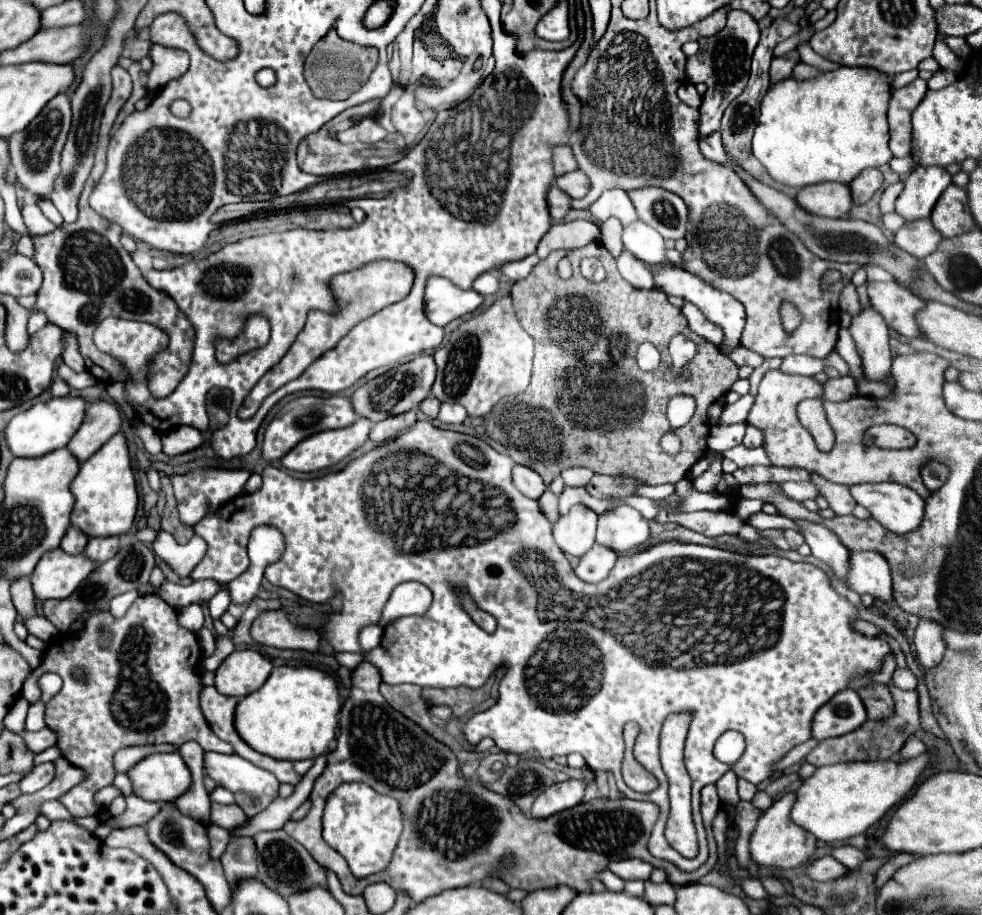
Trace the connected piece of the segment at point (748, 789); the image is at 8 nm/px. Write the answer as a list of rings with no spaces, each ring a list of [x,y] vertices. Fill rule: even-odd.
[[[738,778],[738,794],[740,794],[740,800],[752,800],[752,796],[756,794],[756,786],[750,784],[748,780],[744,778]]]

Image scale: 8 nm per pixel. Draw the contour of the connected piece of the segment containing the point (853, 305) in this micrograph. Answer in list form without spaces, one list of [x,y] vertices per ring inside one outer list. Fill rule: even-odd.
[[[846,284],[842,294],[840,294],[840,308],[844,312],[848,312],[850,316],[856,316],[860,312],[860,302],[858,302],[858,294],[856,294],[856,288],[854,284]]]

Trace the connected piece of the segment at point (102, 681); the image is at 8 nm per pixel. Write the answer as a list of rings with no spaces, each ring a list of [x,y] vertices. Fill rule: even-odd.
[[[138,596],[130,610],[126,612],[124,618],[116,620],[110,612],[98,612],[92,614],[86,620],[86,630],[84,634],[58,634],[44,650],[44,660],[38,668],[34,668],[28,678],[22,684],[20,696],[26,698],[28,702],[38,702],[40,700],[40,686],[38,678],[44,672],[56,672],[62,680],[64,686],[62,690],[46,702],[46,724],[58,732],[58,748],[62,756],[72,762],[74,766],[82,768],[88,778],[74,786],[68,794],[60,798],[60,802],[70,810],[72,816],[82,818],[82,816],[92,816],[98,812],[94,806],[94,794],[102,786],[112,784],[114,780],[114,768],[112,768],[112,756],[118,748],[124,746],[134,746],[134,744],[174,744],[182,746],[188,740],[198,742],[206,752],[224,752],[232,754],[232,746],[220,740],[210,726],[206,724],[206,718],[202,716],[200,704],[198,704],[198,694],[202,688],[202,680],[196,674],[200,666],[202,650],[198,646],[196,634],[182,628],[178,624],[178,614],[172,606],[168,606],[164,600],[158,596]],[[102,630],[114,632],[110,646],[100,646],[100,634]],[[74,670],[82,670],[84,676],[76,678]]]

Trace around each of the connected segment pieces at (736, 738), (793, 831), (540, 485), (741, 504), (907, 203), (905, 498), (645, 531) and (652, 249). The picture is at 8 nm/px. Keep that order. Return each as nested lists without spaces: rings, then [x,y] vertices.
[[[736,730],[724,732],[714,744],[714,756],[726,764],[734,764],[742,756],[742,752],[744,752],[744,736]]]
[[[788,792],[782,798],[778,798],[756,822],[756,828],[750,836],[750,856],[752,862],[766,866],[766,868],[782,868],[782,870],[792,870],[802,864],[806,864],[816,850],[816,838],[798,828],[796,824],[790,822],[790,810],[794,804],[794,794]]]
[[[514,466],[514,470],[512,470],[512,476],[514,476],[514,482],[518,484],[518,488],[524,492],[524,496],[528,496],[528,498],[540,498],[542,494],[544,494],[544,490],[546,490],[546,484],[544,484],[544,480],[540,478],[540,474],[538,472],[534,472],[534,470],[530,470],[530,468],[524,468],[524,466]]]
[[[740,498],[738,504],[736,504],[736,514],[746,522],[752,512],[758,512],[762,508],[762,504],[764,502],[760,502],[760,500],[744,500],[744,498]]]
[[[914,168],[896,200],[896,214],[900,214],[906,222],[930,218],[936,200],[950,182],[952,178],[944,168]]]
[[[868,482],[850,486],[852,498],[870,510],[872,518],[896,534],[906,534],[920,526],[924,500],[908,486],[894,482]]]
[[[618,506],[604,512],[598,520],[596,542],[614,548],[618,554],[636,550],[650,536],[648,520],[630,506]]]
[[[640,220],[624,228],[622,242],[624,248],[628,248],[634,256],[638,256],[644,262],[660,262],[660,264],[668,262],[664,238],[654,228],[646,226]]]

